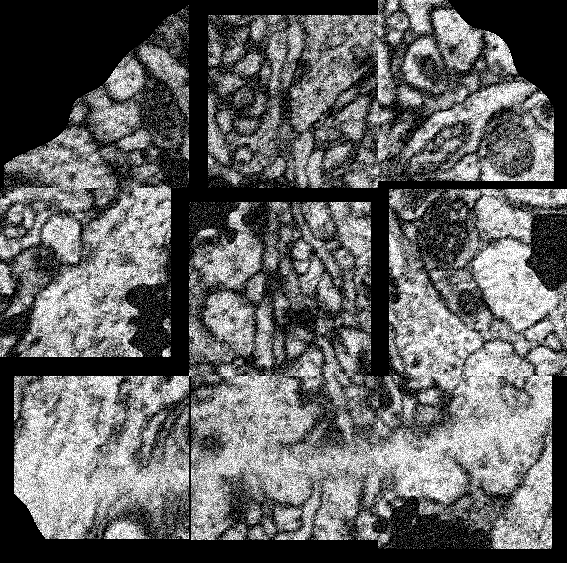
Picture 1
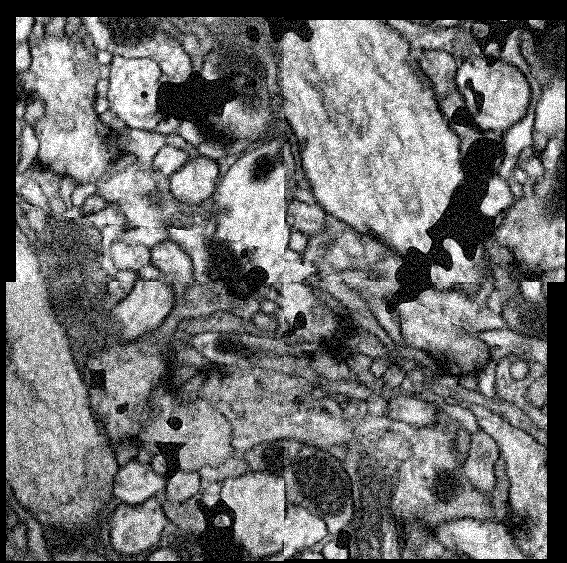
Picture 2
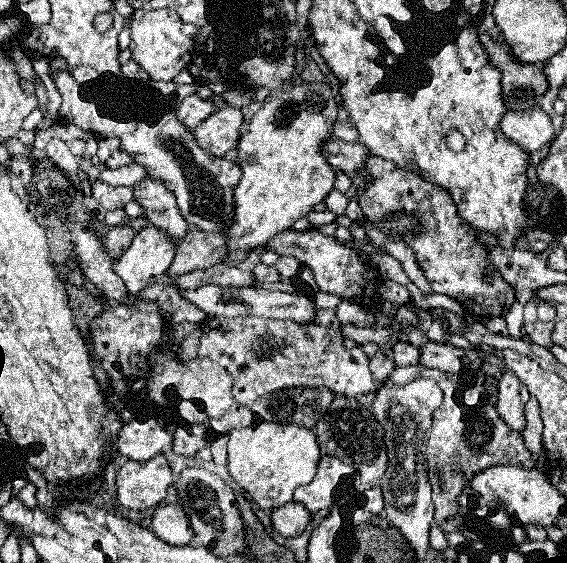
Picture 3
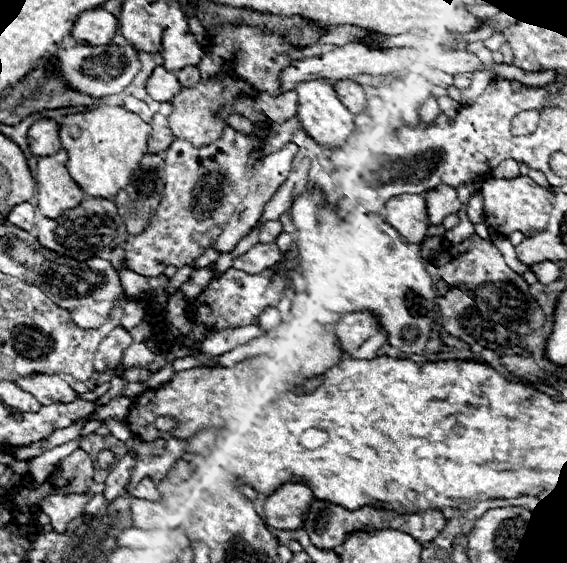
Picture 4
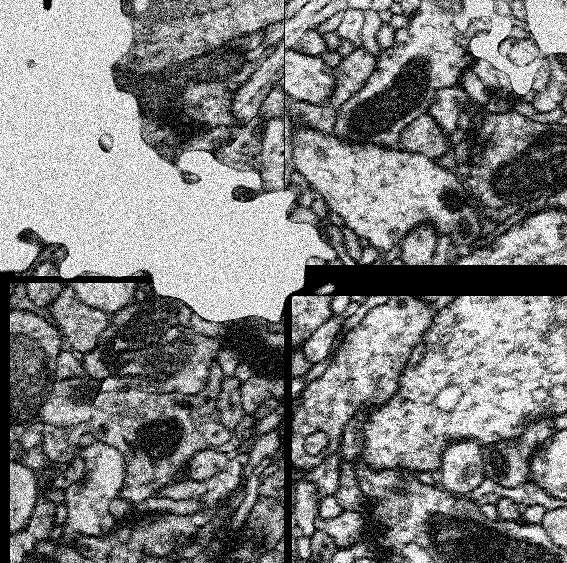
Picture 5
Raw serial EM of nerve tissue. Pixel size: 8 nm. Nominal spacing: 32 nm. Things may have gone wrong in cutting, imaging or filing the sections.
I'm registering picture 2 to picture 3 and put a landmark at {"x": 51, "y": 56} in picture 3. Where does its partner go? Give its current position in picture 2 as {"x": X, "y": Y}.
{"x": 29, "y": 100}

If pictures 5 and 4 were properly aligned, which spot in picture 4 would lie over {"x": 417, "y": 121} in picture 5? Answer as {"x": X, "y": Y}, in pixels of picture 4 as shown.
{"x": 408, "y": 198}

